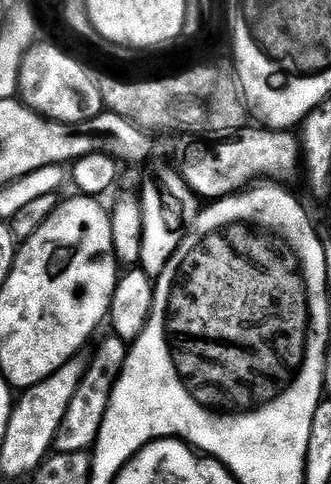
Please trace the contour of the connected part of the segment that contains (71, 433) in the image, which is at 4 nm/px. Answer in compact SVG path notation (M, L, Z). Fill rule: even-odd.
M108 335L108 338L96 349L96 355L90 359L78 391L74 391L74 399L70 399L70 407L56 433L54 449L56 453L82 453L91 450L96 444L96 437L102 427L102 419L108 410L112 398L112 388L120 378L120 372L128 358L129 346L122 338Z

